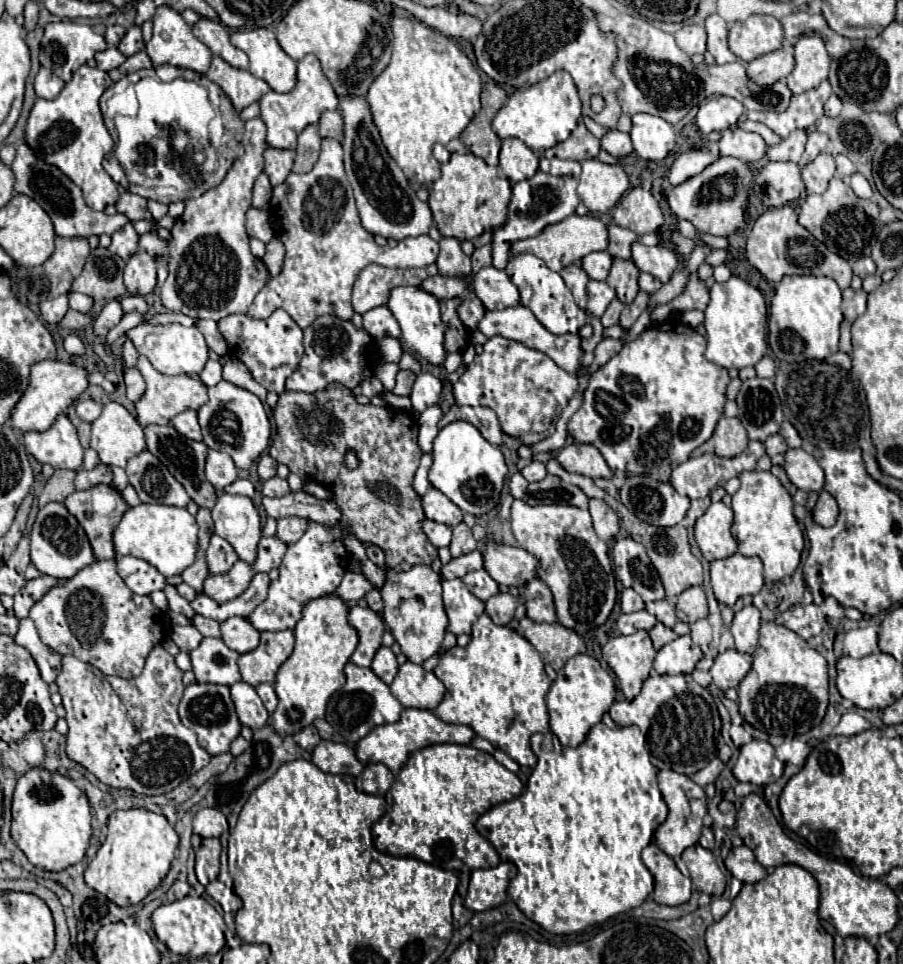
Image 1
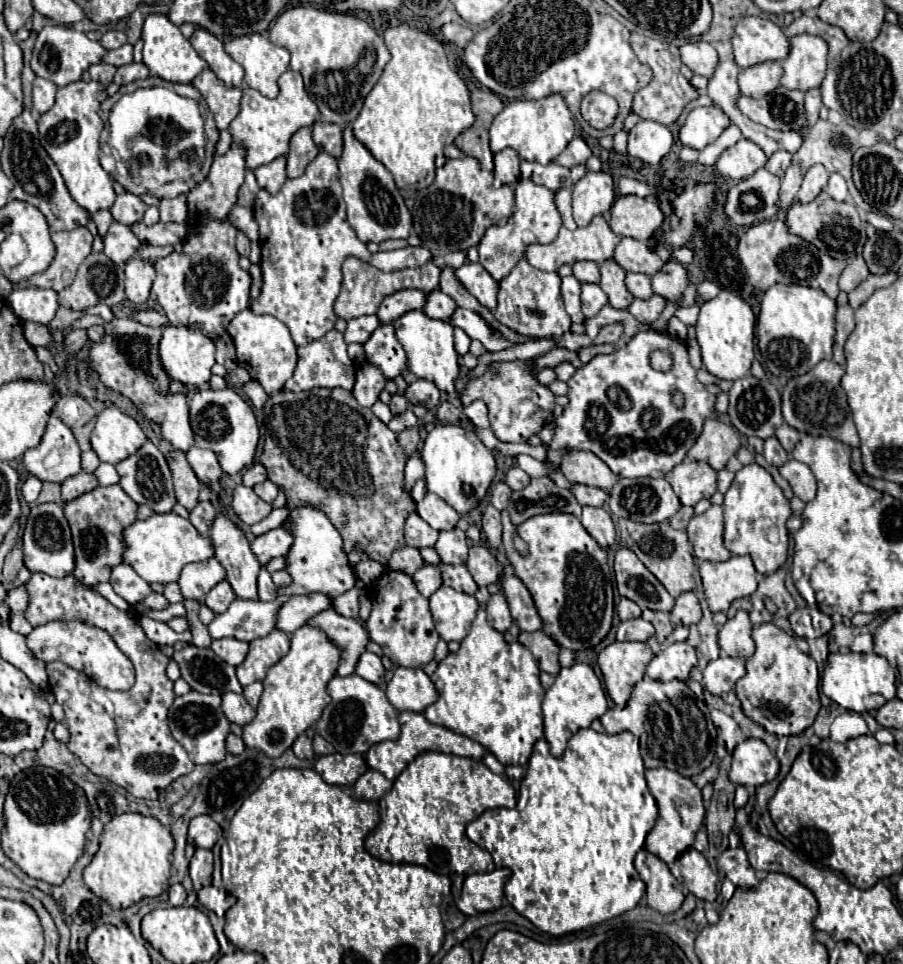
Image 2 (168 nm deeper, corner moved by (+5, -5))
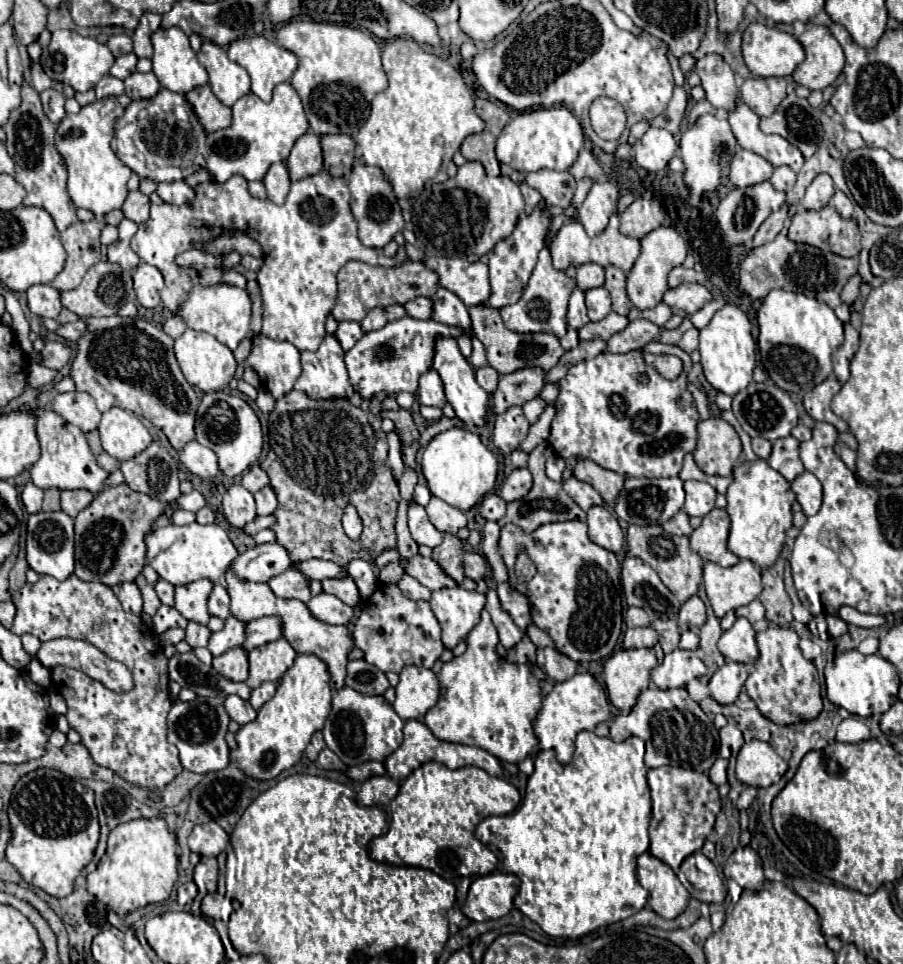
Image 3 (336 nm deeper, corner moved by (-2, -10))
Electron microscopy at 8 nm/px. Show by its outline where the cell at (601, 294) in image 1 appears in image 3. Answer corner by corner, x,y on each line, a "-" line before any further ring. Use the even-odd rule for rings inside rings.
606,288
586,290
586,306
588,306
588,318
592,322
602,320
612,310
612,302
610,302
608,290

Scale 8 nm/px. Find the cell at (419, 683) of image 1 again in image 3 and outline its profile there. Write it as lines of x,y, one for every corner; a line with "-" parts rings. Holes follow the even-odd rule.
404,666
396,686
394,710
402,720
422,720
440,696
438,678
428,668

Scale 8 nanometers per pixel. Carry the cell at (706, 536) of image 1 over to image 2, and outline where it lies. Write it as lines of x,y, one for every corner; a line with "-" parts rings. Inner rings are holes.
711,505
703,515
697,515
687,525
689,543
693,545
695,557
701,561
727,561
731,553
723,545
723,509

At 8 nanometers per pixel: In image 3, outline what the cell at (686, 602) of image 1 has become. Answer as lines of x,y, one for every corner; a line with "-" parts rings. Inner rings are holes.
692,596
690,600
686,600
682,604
680,618
678,618
680,630
698,632
702,628
704,620
706,620
706,608
704,608
704,602
698,596

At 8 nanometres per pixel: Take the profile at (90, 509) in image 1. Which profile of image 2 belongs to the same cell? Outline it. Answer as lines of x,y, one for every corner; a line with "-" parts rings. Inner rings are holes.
97,487
65,505
65,517
69,521
73,533
75,547
75,571
73,575
81,579
81,583
97,585
109,579
109,573
115,565
123,563
125,541
123,531
137,521
137,503
119,487

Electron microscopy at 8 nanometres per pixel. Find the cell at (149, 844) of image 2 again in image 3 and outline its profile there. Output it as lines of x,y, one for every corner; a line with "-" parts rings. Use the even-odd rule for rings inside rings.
140,818
140,820
132,820
128,824
118,824
114,830
110,830
106,854
102,856
96,872
88,874
88,892
94,894
98,900
102,900
118,916
124,916
124,914
144,908
148,904
164,902
170,896
176,880
178,880
176,834
168,830
168,824
162,818

